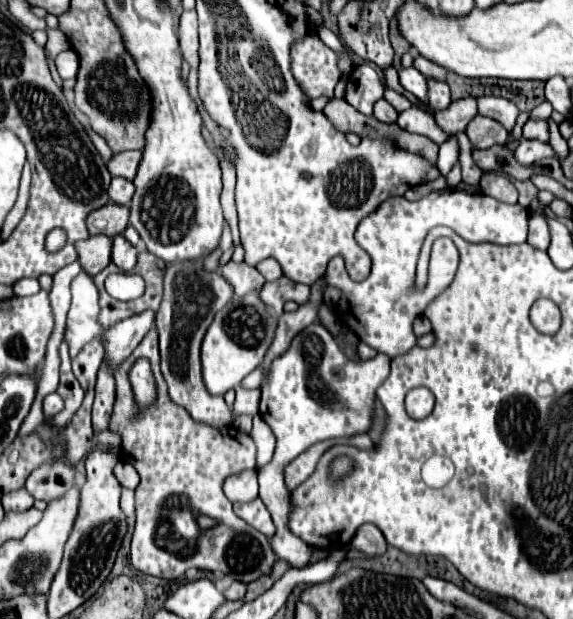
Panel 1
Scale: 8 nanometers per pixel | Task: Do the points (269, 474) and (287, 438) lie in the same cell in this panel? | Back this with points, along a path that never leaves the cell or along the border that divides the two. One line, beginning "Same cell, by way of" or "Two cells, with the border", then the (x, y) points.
Same cell, by way of (282, 456)

